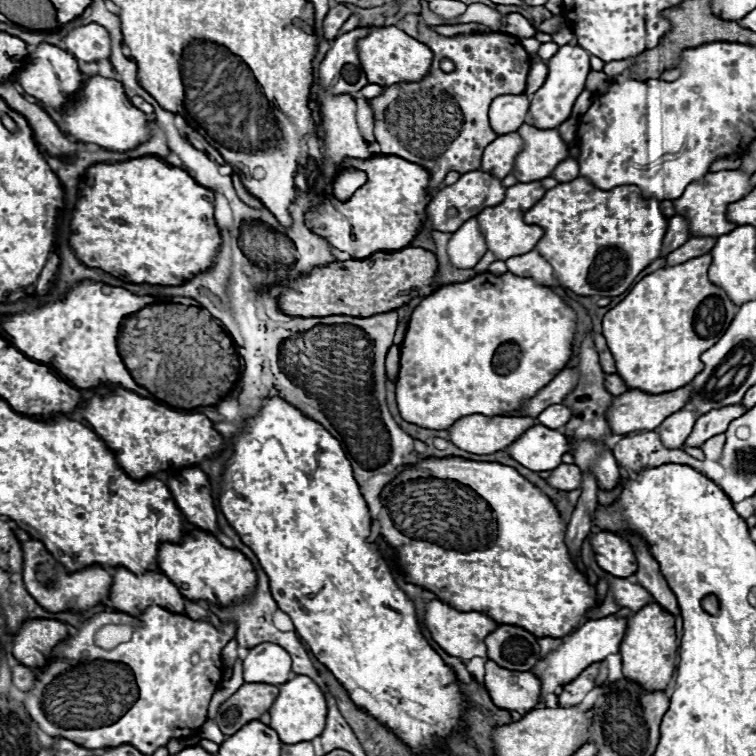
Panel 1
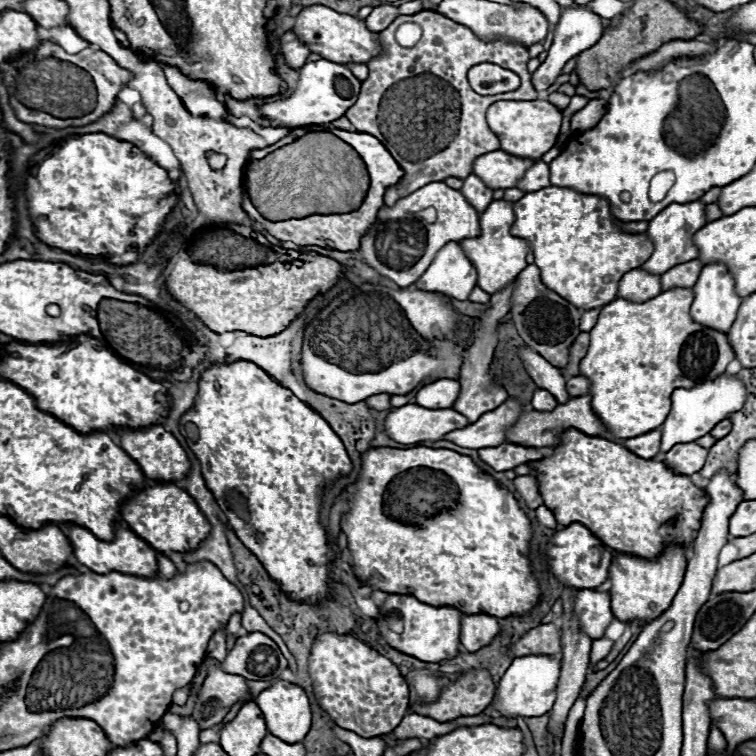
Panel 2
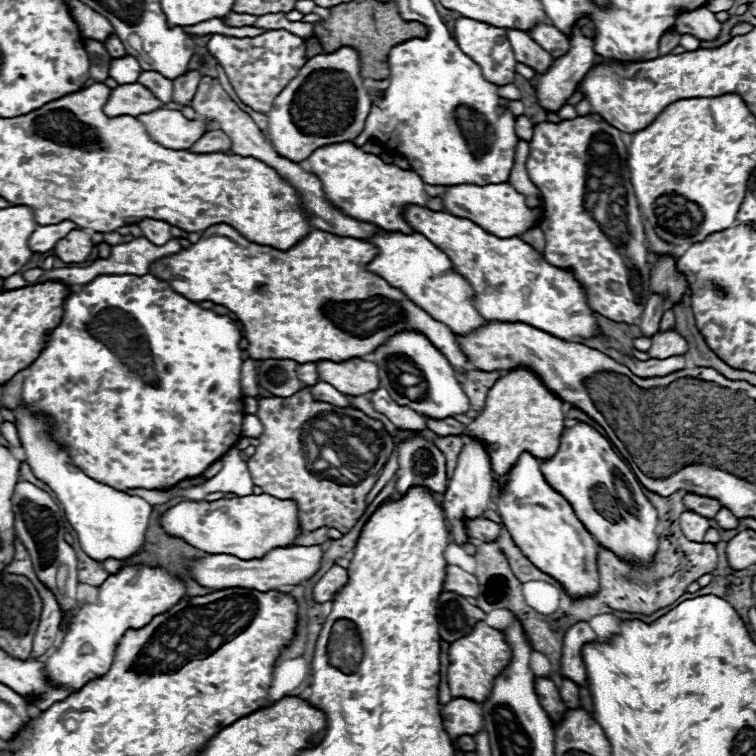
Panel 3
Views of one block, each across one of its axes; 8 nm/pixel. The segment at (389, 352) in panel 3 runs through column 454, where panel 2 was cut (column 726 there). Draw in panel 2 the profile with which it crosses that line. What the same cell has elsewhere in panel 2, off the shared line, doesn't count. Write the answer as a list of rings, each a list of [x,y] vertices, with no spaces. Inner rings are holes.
[[[722,374],[714,382],[704,382],[690,390],[676,388],[676,392],[672,394],[672,410],[660,428],[662,442],[656,460],[662,460],[662,454],[666,454],[672,446],[688,444],[708,434],[718,422],[728,418],[732,412],[738,412],[742,406],[744,406],[744,384],[740,384],[740,380],[736,380],[736,376],[730,374]]]

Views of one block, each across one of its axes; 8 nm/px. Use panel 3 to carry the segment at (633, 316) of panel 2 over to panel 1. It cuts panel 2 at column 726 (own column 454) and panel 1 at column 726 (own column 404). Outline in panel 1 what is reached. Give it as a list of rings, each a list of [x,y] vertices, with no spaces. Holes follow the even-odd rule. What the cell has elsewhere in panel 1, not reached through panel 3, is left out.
[[[704,254],[680,266],[666,266],[644,276],[622,302],[606,312],[602,334],[616,362],[616,374],[628,388],[646,394],[664,394],[678,390],[704,370],[700,360],[712,344],[724,336],[736,306],[708,280],[712,258]]]

